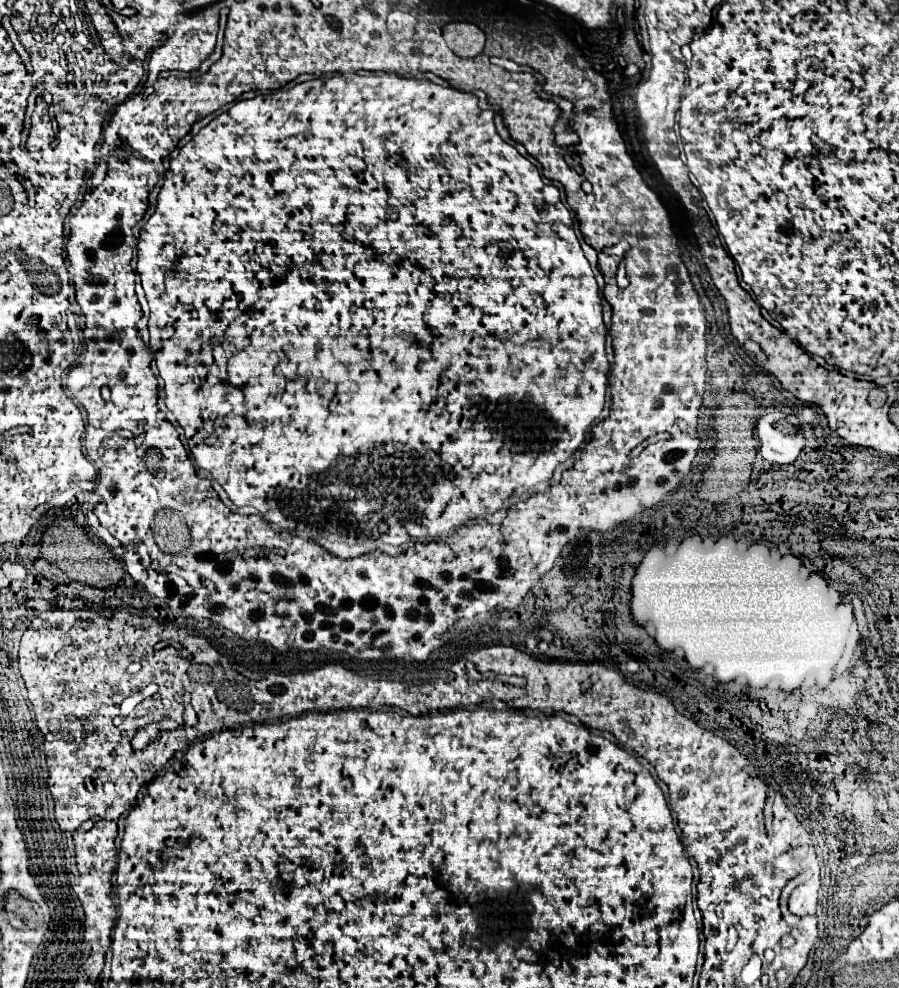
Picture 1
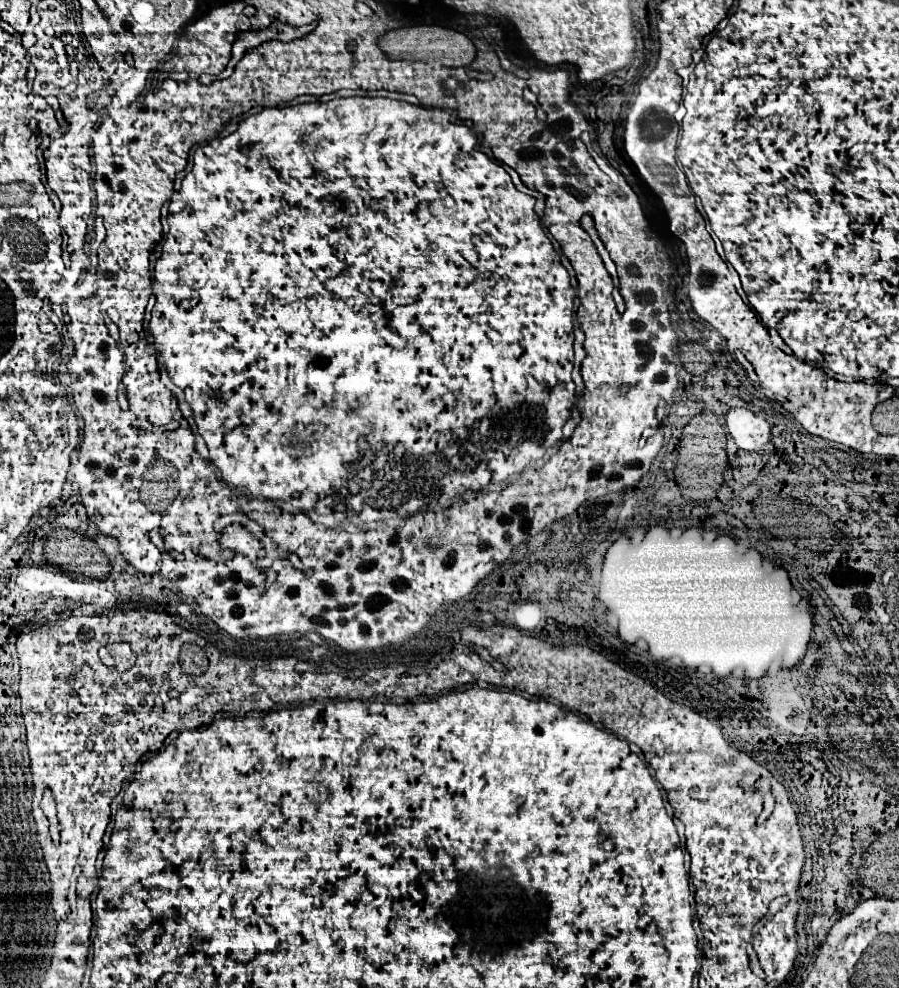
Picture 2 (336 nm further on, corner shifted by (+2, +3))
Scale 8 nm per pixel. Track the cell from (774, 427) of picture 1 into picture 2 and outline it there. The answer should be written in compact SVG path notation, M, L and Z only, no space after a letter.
M729 409L723 413L723 417L727 433L743 451L757 451L771 439L769 423L763 417L751 413L749 409Z

